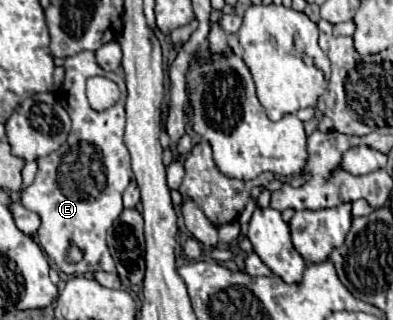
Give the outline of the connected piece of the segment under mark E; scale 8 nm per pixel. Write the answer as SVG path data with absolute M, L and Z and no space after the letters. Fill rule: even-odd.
M82 51L74 57L64 59L64 69L66 69L66 79L62 83L64 91L64 107L72 119L72 131L68 133L66 143L56 149L54 153L40 157L38 159L38 173L32 185L22 189L22 205L34 213L40 215L42 225L36 233L38 245L44 249L44 253L52 259L52 263L66 275L92 275L94 271L114 271L114 259L110 255L110 249L106 245L106 231L114 223L114 219L120 217L122 213L122 193L132 181L132 169L130 169L130 155L124 147L124 99L126 99L126 85L124 79L116 73L106 73L98 63L92 51ZM92 75L106 75L112 77L112 81L120 87L120 99L116 105L112 105L106 111L94 111L88 105L84 85L86 79ZM74 243L84 251L84 259L76 265L66 261L66 249L68 245Z

